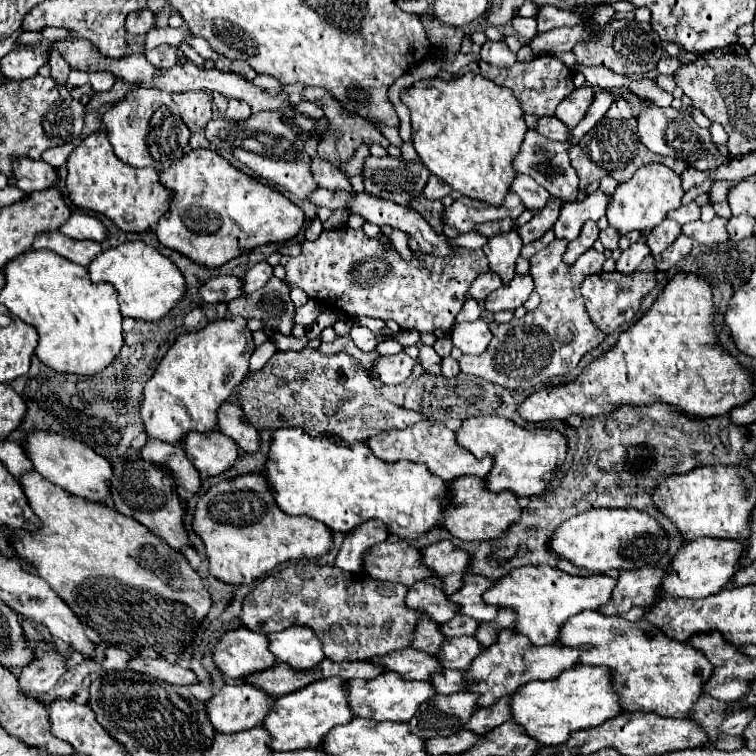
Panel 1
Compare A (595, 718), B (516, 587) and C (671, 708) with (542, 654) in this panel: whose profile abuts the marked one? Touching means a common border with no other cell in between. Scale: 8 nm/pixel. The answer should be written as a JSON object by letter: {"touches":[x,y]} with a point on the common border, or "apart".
{"A":{"touches":[545,680]},"B":{"touches":[532,641]},"C":{"touches":[572,647]}}

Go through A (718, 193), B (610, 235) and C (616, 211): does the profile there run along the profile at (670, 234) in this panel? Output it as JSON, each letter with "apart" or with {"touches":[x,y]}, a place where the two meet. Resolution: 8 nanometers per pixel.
{"A":"apart","B":"apart","C":{"touches":[657,225]}}

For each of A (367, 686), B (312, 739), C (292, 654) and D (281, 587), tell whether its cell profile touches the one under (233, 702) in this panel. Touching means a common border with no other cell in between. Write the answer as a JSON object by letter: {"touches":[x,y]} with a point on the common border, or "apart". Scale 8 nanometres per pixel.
{"A":"apart","B":{"touches":[269,711]},"C":"apart","D":"apart"}

